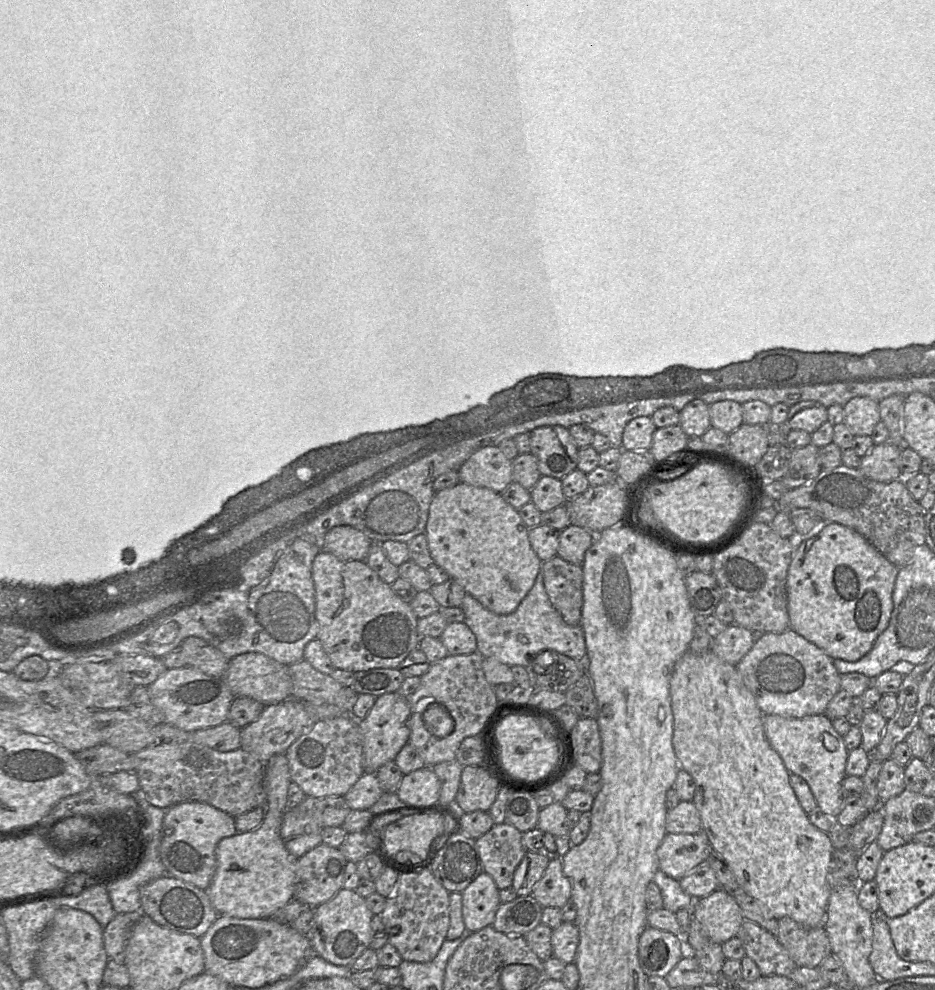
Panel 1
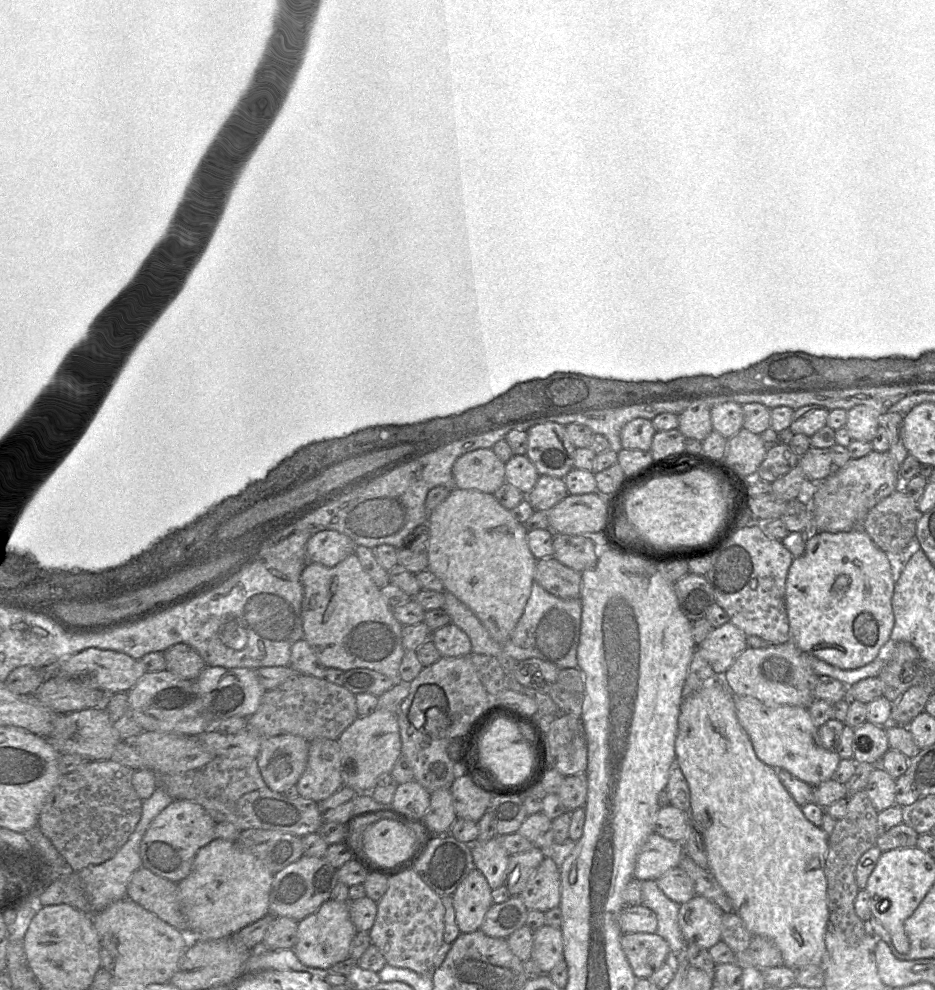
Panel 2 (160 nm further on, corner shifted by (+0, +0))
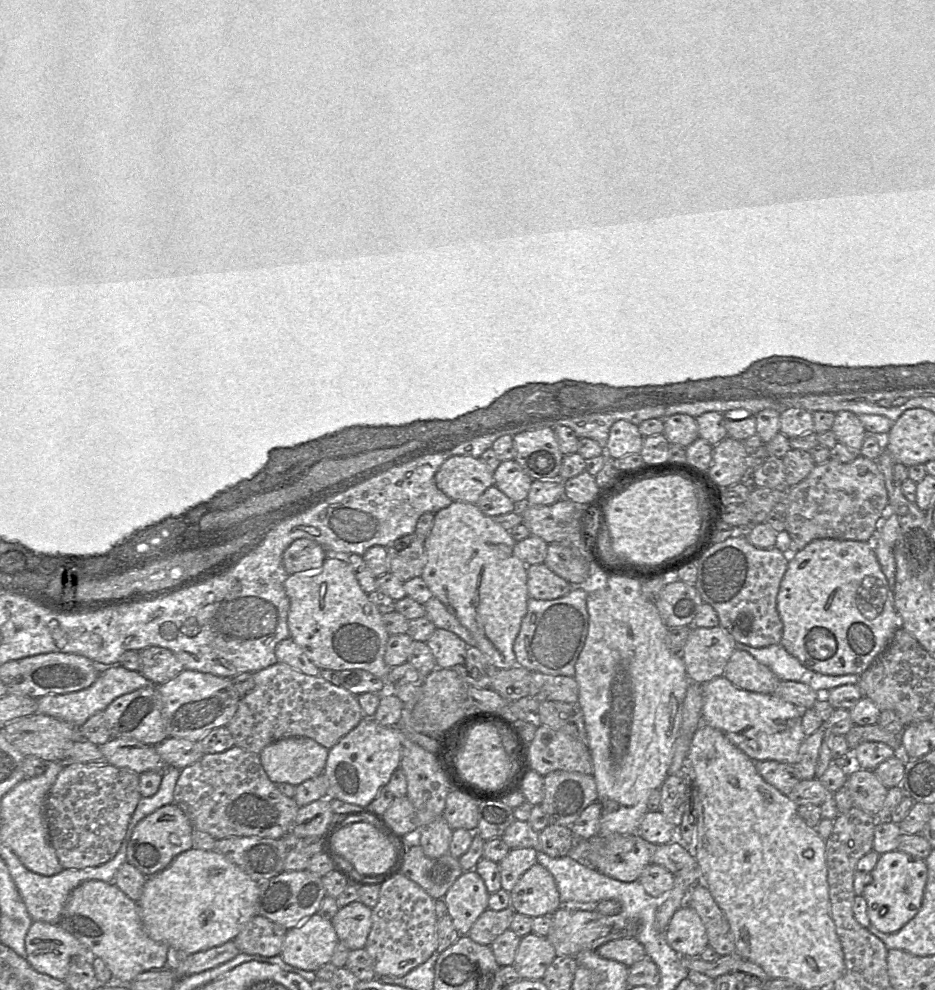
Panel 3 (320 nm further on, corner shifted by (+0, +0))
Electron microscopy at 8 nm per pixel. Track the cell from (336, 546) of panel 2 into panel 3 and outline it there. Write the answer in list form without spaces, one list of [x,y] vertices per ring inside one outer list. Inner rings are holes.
[[[302,538],[295,540],[284,551],[283,565],[289,575],[318,570],[321,569],[327,557],[327,551],[320,544]]]

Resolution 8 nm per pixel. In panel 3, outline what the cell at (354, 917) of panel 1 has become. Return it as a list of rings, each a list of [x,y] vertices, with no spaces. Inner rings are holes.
[[[316,913],[287,930],[280,955],[289,965],[316,972],[331,962],[338,942],[332,922]]]

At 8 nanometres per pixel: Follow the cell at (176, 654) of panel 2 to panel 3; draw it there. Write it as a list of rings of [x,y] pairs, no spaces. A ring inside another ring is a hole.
[[[149,647],[140,653],[140,673],[152,684],[166,683],[184,670],[181,662],[168,649]]]

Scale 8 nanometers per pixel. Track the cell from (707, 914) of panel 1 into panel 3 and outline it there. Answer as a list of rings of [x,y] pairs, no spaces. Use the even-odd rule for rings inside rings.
[[[687,904],[674,913],[665,937],[675,952],[688,958],[700,958],[708,946],[706,929],[697,912]]]

